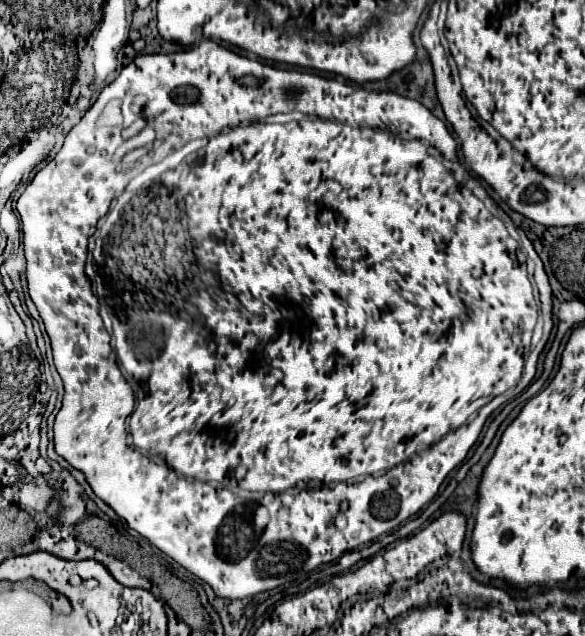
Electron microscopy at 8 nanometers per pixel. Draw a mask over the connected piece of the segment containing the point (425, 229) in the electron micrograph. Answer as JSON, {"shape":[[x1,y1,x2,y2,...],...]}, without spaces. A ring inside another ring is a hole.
{"shape":[[203,40,199,46,177,54,135,56,121,70,117,80,103,88,97,102,69,130,57,156,35,174,17,200,25,238,25,276,29,296,45,324,55,368,65,386,61,410,53,424,55,452,85,474,93,492,109,504,117,516,181,564,187,572,207,582,219,598,241,600,273,590,285,582,297,580,299,574,307,574,321,564,335,562,345,552,401,526,429,504,437,496,447,474,465,462,467,452,477,442,489,414,515,398,507,396,507,390,515,386,521,394,531,384,537,372,539,354,553,330,553,290,541,258,535,254,531,242,527,242,525,248,535,262,533,282,539,290,539,302,545,316,543,338,537,348,531,350,531,336,539,318,539,306,527,274,527,256,511,238,505,224,485,208,484,201,463,186,469,177,474,176,459,161,457,140,449,126,433,116,421,102,395,92,369,92,341,80,327,80,299,70,273,68,239,56,211,40],[297,112,309,117,309,120,305,120,304,116,289,124,267,124,264,120,270,115],[435,150,443,156,443,160,451,162,452,172,439,158,429,154],[454,164,460,167,460,172,462,168,465,170,461,183,453,178],[97,222,101,224,101,234,97,238,93,262,103,280,105,302,111,308,117,354,111,348,109,334,105,332,99,316,99,304,85,274,87,240,97,228],[261,508,265,508,271,516,267,532,265,518,259,516]]}

